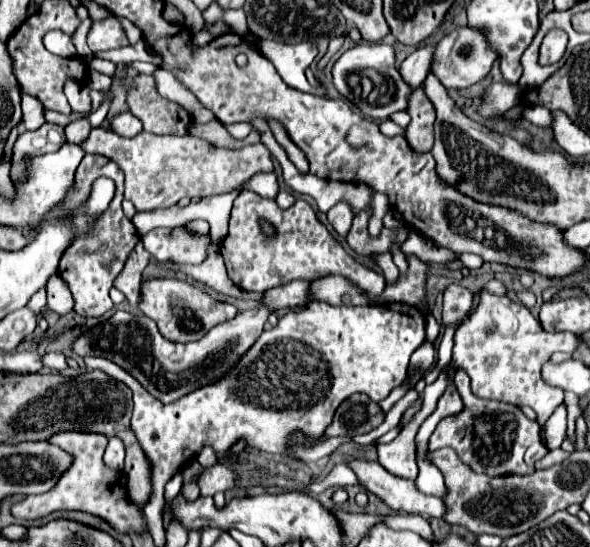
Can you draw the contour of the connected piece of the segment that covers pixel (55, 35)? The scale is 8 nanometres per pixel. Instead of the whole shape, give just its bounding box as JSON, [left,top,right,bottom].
[43,30,77,58]

